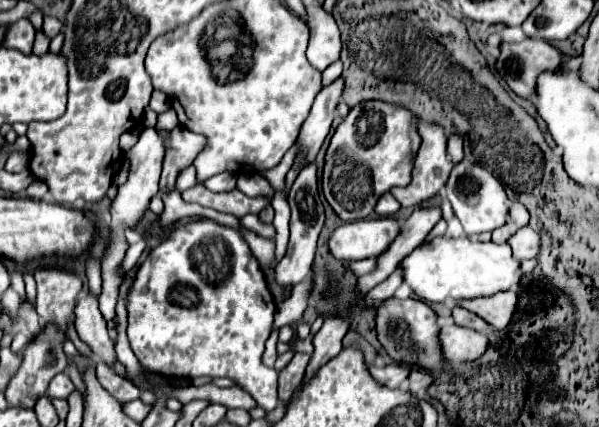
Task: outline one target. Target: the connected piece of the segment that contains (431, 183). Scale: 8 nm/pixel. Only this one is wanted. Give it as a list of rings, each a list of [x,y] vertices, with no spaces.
[[[418,119],[418,129],[422,135],[422,145],[420,145],[420,151],[416,155],[416,163],[414,163],[414,171],[412,171],[412,183],[408,187],[394,187],[392,189],[392,195],[400,201],[402,207],[418,207],[424,201],[436,197],[446,187],[446,181],[448,181],[450,171],[454,167],[454,163],[448,159],[448,153],[446,153],[444,131],[436,125],[420,121],[420,119]]]

